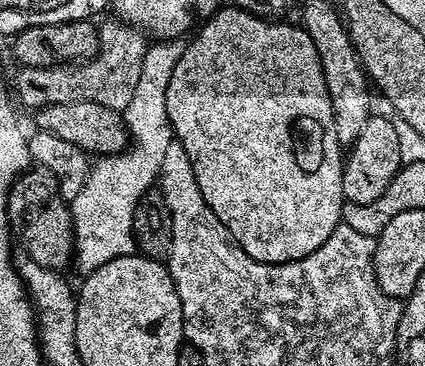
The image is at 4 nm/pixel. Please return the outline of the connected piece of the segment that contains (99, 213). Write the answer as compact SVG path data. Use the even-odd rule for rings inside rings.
M184 37L156 41L149 46L142 61L142 73L138 73L138 86L134 88L134 97L130 100L130 105L126 105L126 109L122 112L130 146L116 154L97 158L88 168L88 176L84 179L78 197L70 200L73 244L80 245L84 239L84 251L77 250L74 255L74 267L77 267L80 273L93 271L106 265L106 261L114 261L114 257L131 255L136 251L136 242L132 236L134 209L140 204L143 195L147 191L153 190L154 184L159 180L162 156L174 141L172 126L166 113L166 85L170 85L174 65L178 65L178 61L187 47L188 39Z

